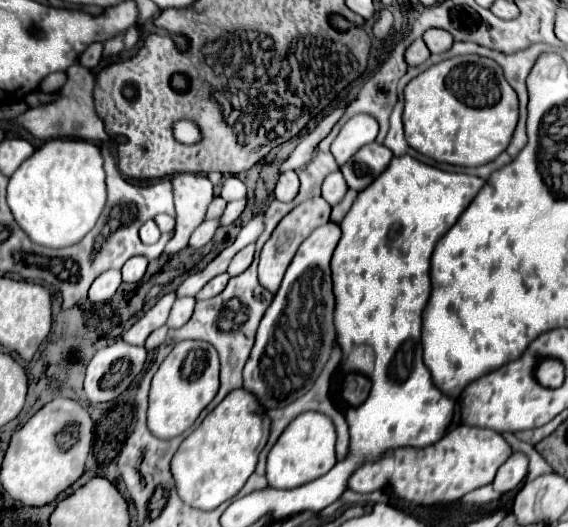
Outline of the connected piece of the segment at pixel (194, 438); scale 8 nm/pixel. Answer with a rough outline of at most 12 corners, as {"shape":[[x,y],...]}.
{"shape":[[243,388],[171,460],[177,496],[213,510],[257,466],[269,418]]}

